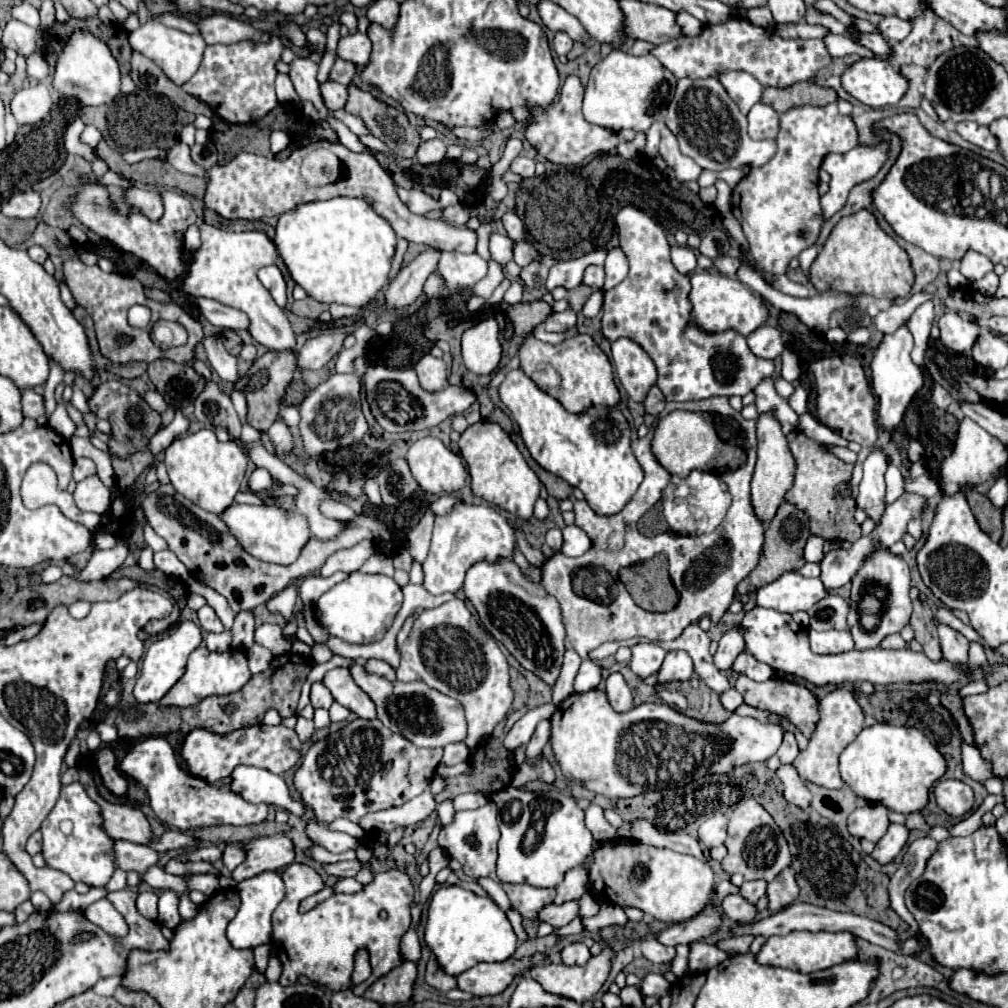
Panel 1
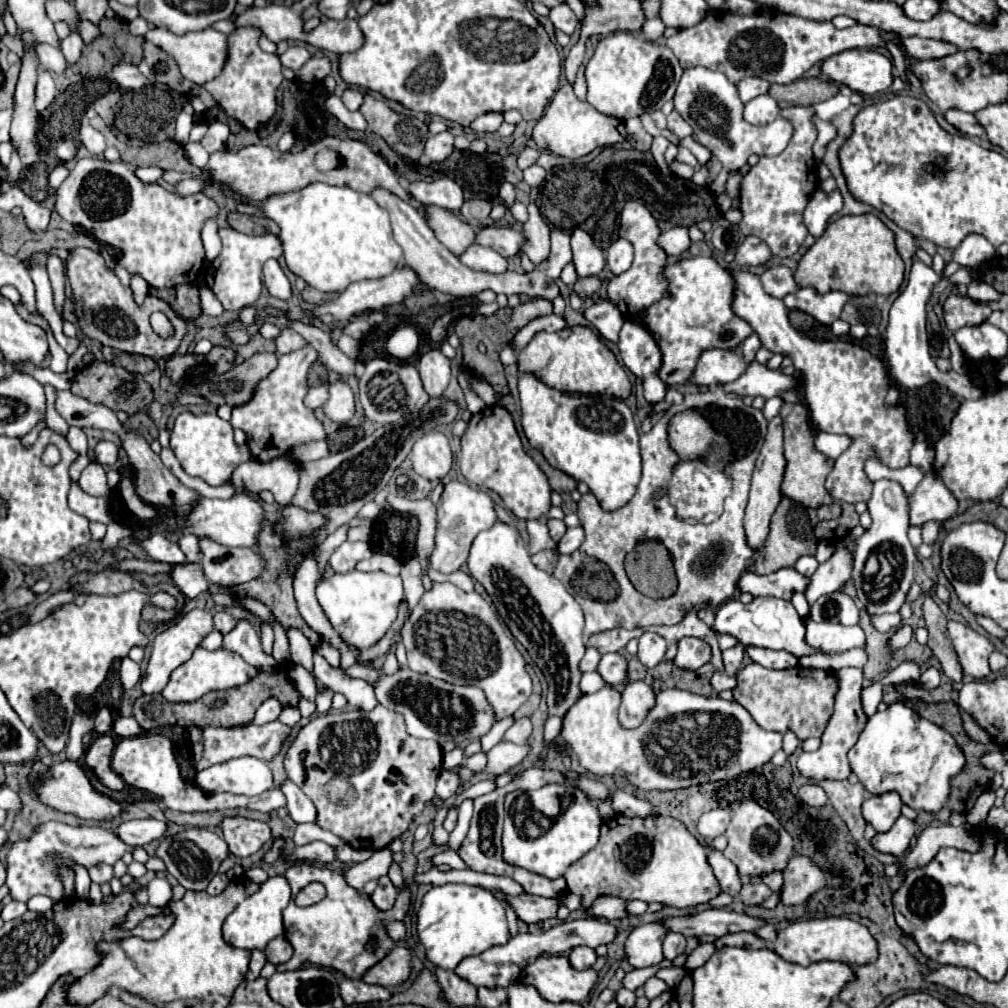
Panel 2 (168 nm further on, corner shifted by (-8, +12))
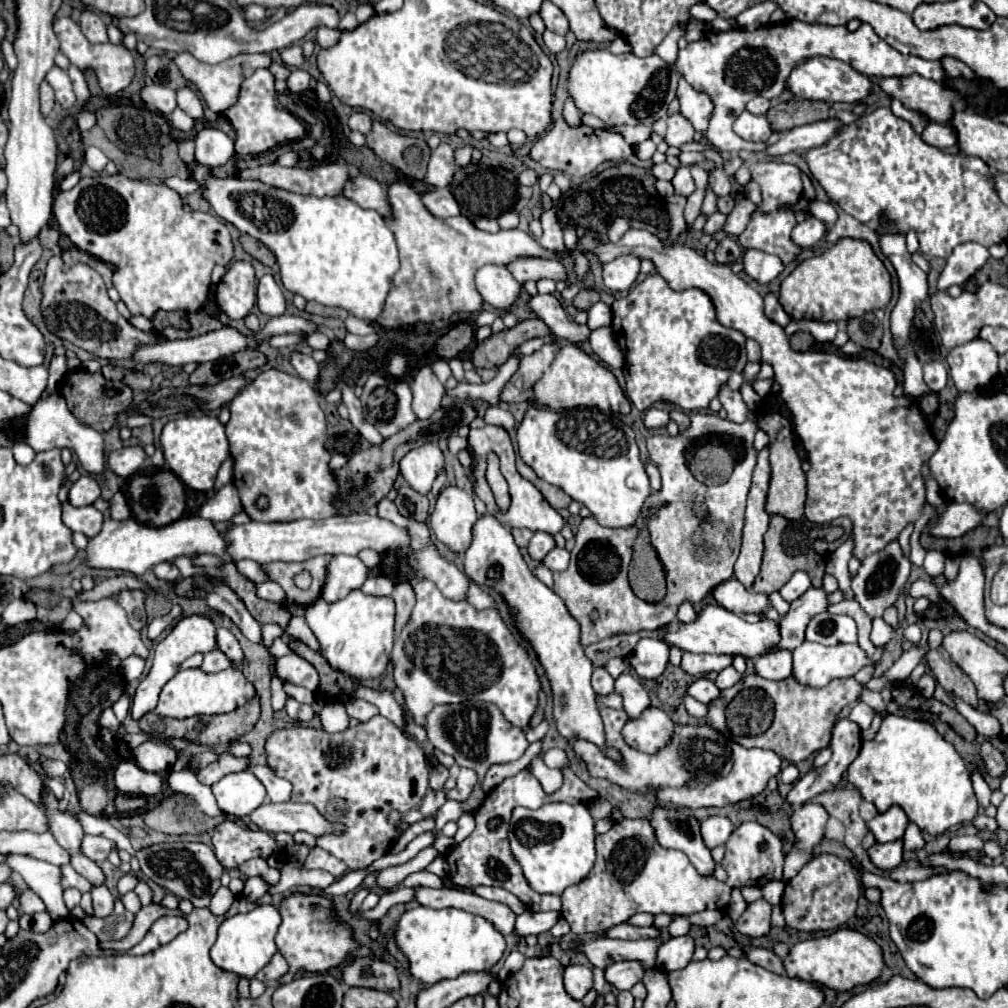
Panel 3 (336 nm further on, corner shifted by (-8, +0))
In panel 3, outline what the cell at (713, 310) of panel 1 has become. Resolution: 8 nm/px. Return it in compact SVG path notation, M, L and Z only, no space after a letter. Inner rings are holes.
M653 274L631 288L625 298L615 300L611 310L611 330L625 358L625 394L639 412L651 408L659 400L669 400L685 412L703 412L707 410L711 398L715 398L719 388L727 382L729 374L743 372L747 364L745 336L733 328L721 326L715 318L711 298L697 288L675 292L659 274Z

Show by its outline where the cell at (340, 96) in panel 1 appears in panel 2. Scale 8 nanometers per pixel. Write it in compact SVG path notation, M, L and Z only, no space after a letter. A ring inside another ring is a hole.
M347 88L341 98L343 98L343 104L349 110L357 110L361 106L361 102L363 102L363 96L361 96L361 92L357 88Z

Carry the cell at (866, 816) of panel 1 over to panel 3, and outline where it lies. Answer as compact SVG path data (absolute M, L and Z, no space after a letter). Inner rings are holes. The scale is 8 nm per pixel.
M893 806L887 812L877 814L871 822L867 822L877 842L893 842L893 840L903 838L907 824L909 824L909 818L899 806Z

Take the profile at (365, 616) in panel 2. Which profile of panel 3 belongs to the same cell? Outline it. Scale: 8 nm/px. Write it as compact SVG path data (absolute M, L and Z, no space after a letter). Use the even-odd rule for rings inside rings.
M353 590L347 598L327 604L319 598L305 612L305 620L319 640L321 656L329 666L345 676L351 676L359 682L381 678L393 648L393 626L395 626L395 602L393 598L365 596L361 590Z

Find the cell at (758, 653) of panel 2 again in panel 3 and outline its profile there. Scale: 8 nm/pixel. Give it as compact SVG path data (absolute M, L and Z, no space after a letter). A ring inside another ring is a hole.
M775 650L767 652L767 656L755 658L757 674L767 680L785 680L787 676L791 676L791 666L793 666L793 656L789 650Z

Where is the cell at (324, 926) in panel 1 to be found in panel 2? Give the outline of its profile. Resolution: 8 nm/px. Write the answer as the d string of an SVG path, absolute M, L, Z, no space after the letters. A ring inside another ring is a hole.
M297 862L285 872L285 878L291 884L291 890L293 890L291 898L293 900L283 910L283 924L285 924L285 938L291 942L295 954L289 962L279 964L277 972L299 970L305 964L313 964L313 966L335 968L335 970L343 972L347 978L363 978L363 974L369 968L373 968L379 960L383 960L395 948L395 942L387 934L387 926L395 920L405 918L405 914L409 910L409 902L411 902L411 892L407 886L403 886L403 890L399 892L395 906L385 912L373 904L369 894L365 894L361 890L353 890L343 880L343 876L335 870L313 866L307 862ZM311 882L321 882L327 888L327 896L321 902L307 906L307 908L295 906L295 894L299 894L299 890L303 890ZM371 936L379 938L377 952L365 950L365 944Z

